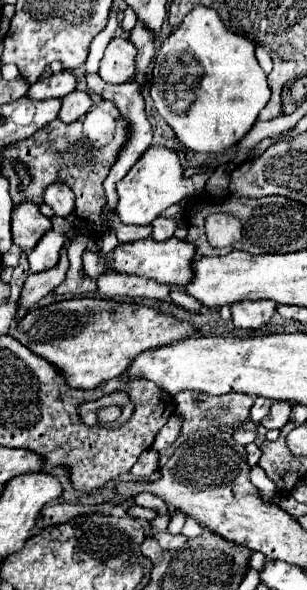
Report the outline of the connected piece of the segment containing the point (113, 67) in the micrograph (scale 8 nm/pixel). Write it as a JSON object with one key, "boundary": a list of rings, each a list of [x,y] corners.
{"boundary":[[[113,38],[101,60],[99,74],[111,84],[125,84],[135,78],[137,48],[127,38]]]}

